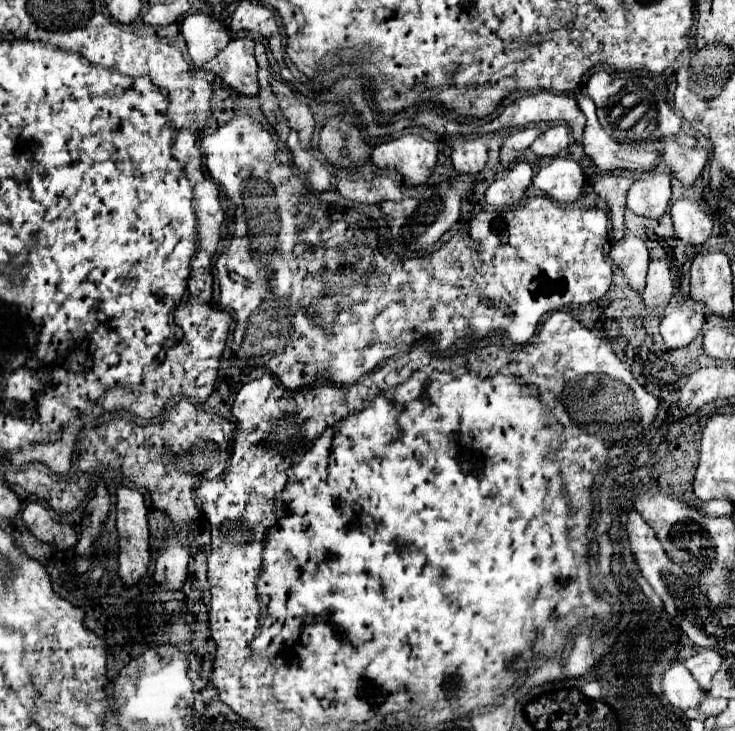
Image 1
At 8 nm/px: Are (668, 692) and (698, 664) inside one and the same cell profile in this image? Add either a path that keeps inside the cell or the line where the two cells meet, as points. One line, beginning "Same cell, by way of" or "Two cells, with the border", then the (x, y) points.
Two cells, with the border (682, 662), (682, 664), (690, 671), (692, 678), (695, 679), (695, 681), (698, 683), (698, 686), (705, 692)

